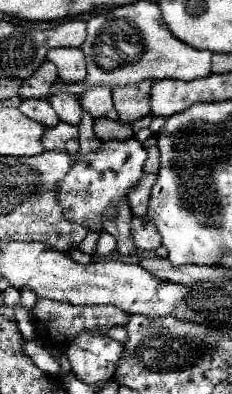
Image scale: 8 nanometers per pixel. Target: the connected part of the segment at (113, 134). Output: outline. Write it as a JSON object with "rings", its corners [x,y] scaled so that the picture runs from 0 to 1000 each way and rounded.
{"rings":[[[457,297],[405,307],[405,338],[440,363],[457,363],[457,358],[552,358],[569,348],[569,327],[552,317],[526,317],[509,307],[474,307]]]}

